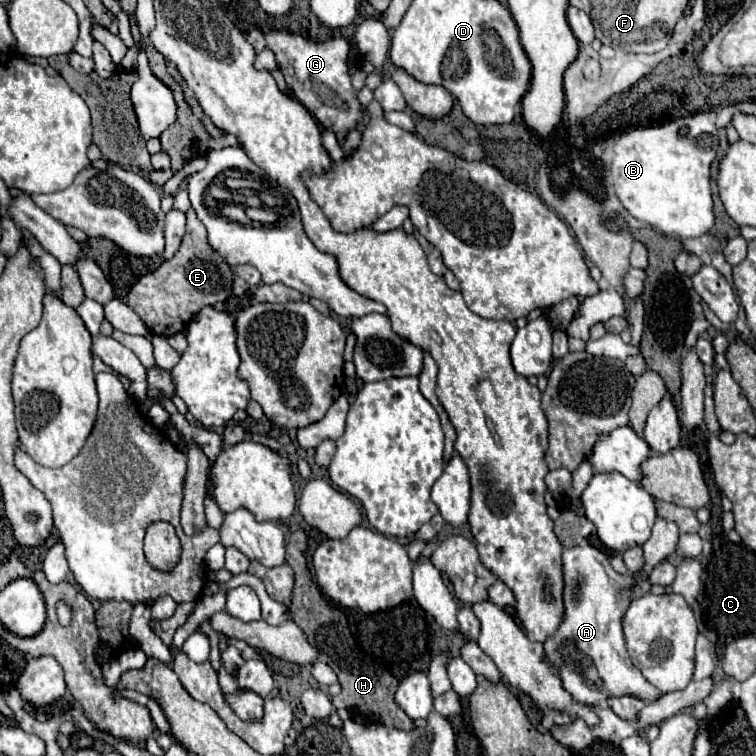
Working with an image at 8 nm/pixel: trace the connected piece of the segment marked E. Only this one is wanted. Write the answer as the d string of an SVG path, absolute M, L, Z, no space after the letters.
M187 211L187 233L179 245L173 259L161 263L155 273L143 275L129 291L127 305L143 319L153 335L171 337L181 333L191 321L193 313L207 305L217 305L227 301L233 293L233 269L227 261L215 253L207 241L207 229L197 219L195 211Z

